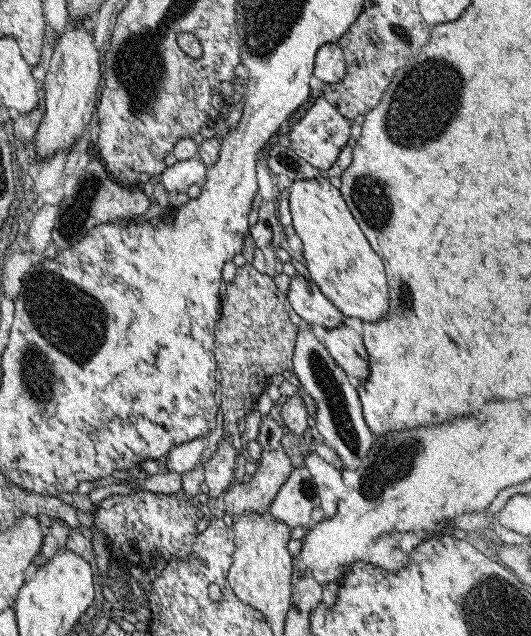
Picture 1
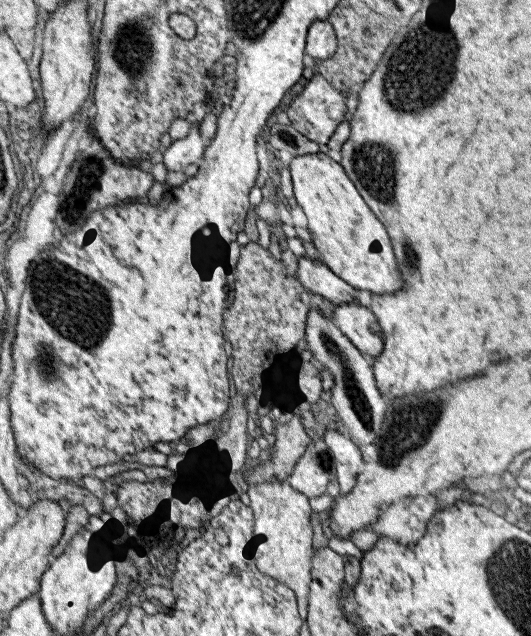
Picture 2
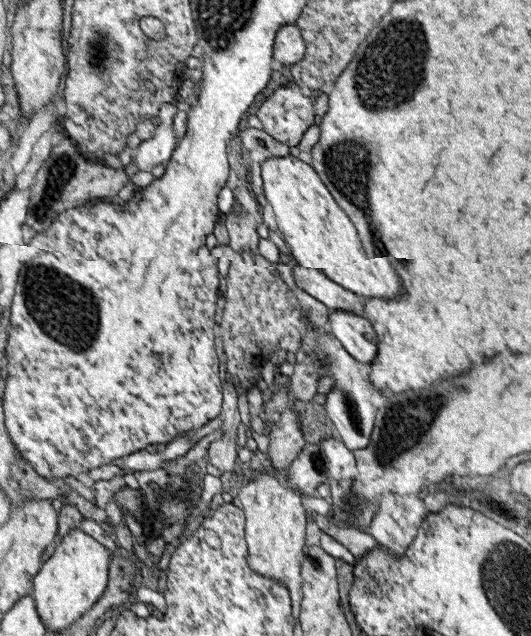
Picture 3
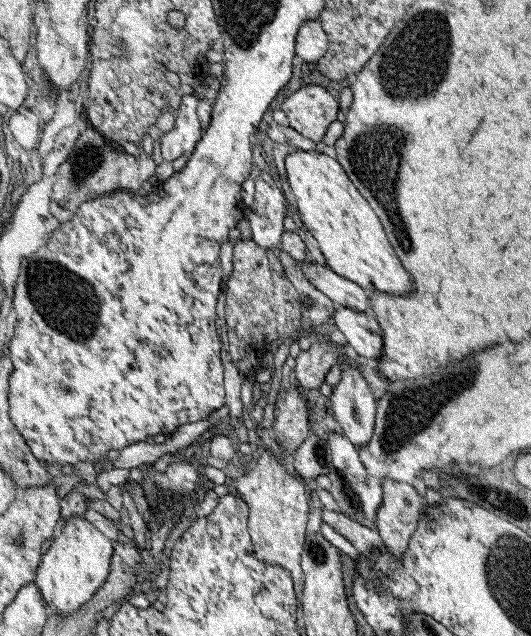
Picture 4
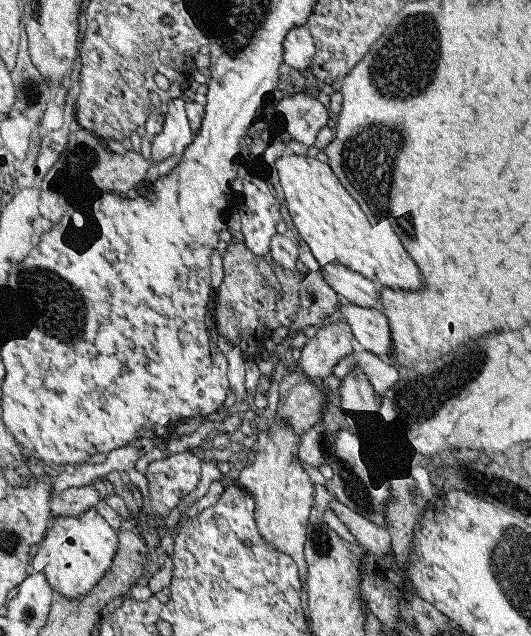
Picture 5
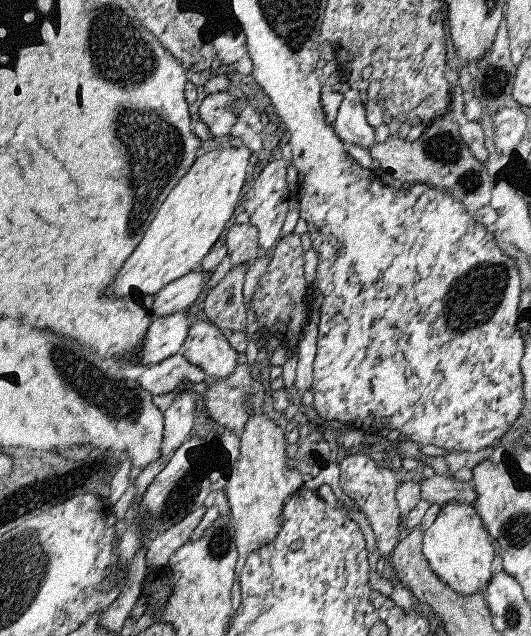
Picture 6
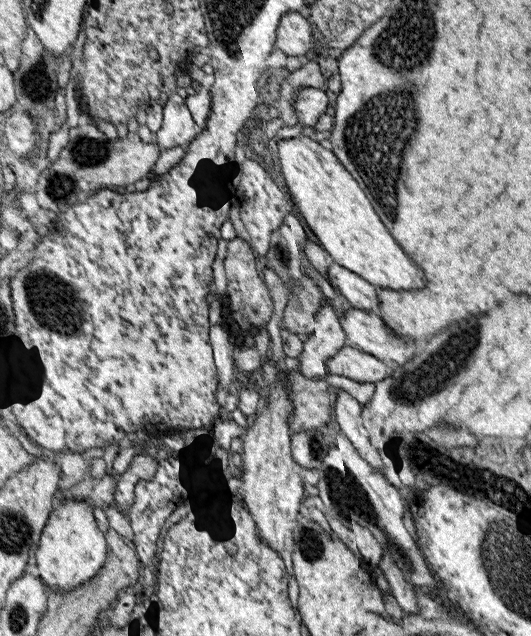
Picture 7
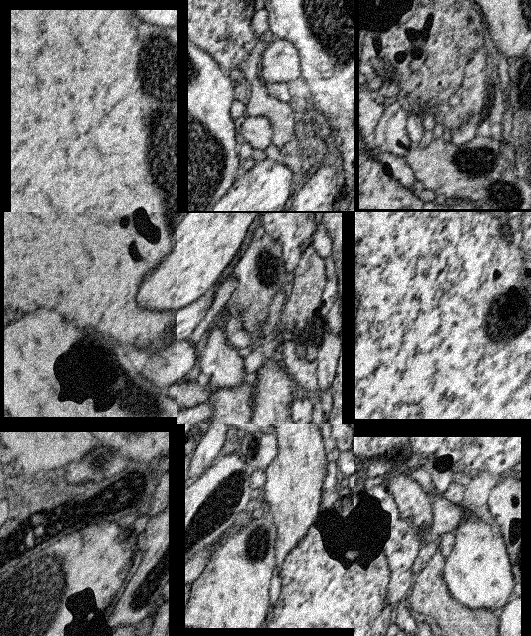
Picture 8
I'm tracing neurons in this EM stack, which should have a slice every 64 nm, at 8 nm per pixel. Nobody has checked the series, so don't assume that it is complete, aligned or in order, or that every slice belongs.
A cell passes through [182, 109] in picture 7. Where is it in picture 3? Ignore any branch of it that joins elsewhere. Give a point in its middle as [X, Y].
[159, 151]

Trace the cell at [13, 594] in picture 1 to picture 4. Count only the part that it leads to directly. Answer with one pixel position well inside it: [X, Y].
[10, 557]

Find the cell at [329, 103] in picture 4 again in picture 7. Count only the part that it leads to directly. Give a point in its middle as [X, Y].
[309, 103]

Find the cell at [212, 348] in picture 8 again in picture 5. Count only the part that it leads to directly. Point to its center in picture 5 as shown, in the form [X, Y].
[333, 342]

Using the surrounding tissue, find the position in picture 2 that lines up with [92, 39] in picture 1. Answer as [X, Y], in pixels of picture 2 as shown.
[87, 28]

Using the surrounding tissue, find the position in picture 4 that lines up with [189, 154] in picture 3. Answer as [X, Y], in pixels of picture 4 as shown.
[216, 150]

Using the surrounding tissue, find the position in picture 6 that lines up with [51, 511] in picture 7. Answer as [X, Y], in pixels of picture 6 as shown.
[481, 504]

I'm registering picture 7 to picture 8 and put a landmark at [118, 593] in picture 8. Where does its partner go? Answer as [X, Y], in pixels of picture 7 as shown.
[426, 557]

